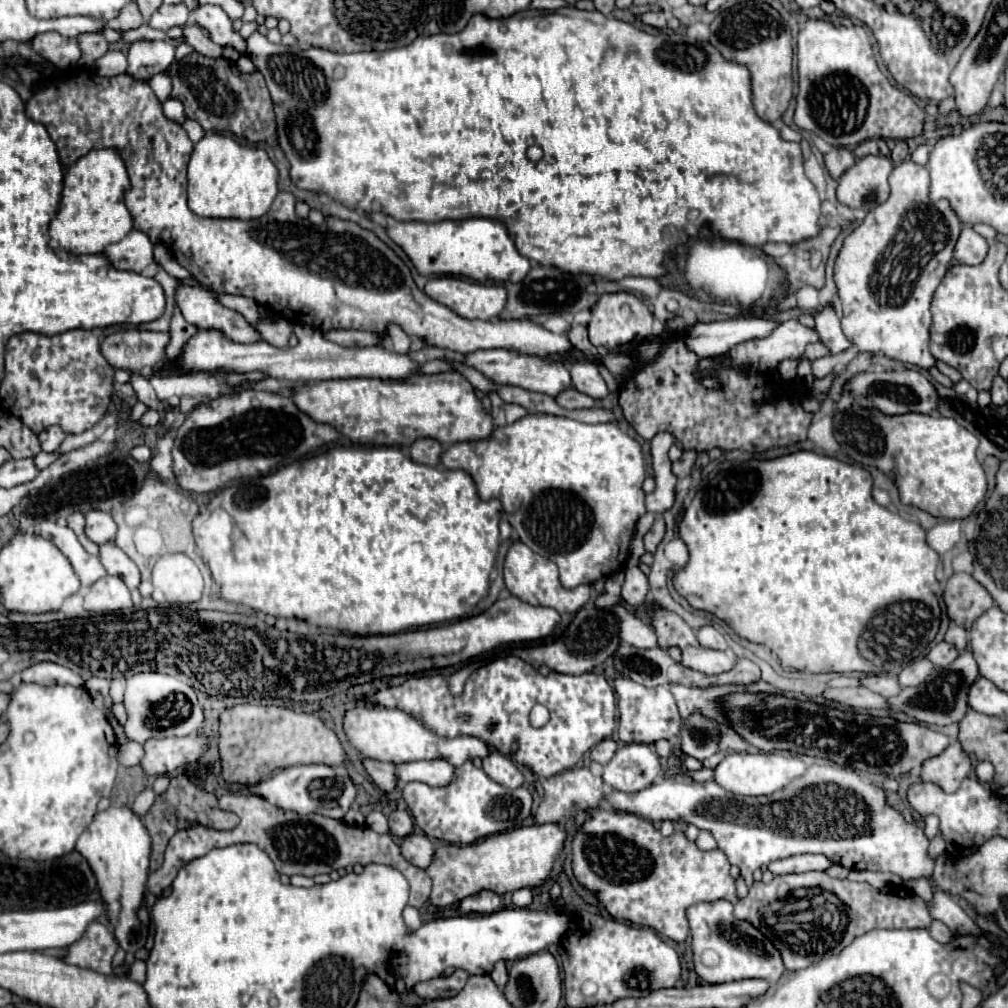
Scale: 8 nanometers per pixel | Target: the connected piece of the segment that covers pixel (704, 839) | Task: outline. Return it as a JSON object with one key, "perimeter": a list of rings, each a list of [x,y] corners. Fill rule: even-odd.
{"perimeter":[[[699,831],[699,837],[697,837],[695,845],[697,845],[701,851],[709,851],[709,849],[715,849],[715,847],[717,847],[717,845],[715,845],[715,839],[713,839],[713,835],[711,835],[709,831]]]}

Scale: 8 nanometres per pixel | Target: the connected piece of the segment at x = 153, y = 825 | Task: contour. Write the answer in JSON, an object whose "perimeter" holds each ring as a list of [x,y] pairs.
{"perimeter":[[[173,777],[167,791],[161,793],[155,799],[155,805],[151,809],[151,813],[147,817],[143,817],[143,825],[147,827],[151,841],[153,841],[153,855],[151,855],[151,869],[157,869],[161,865],[165,847],[169,843],[169,839],[179,831],[179,829],[189,829],[191,825],[205,825],[217,831],[227,831],[227,829],[235,829],[239,819],[235,813],[227,813],[221,811],[219,807],[215,807],[217,797],[205,789],[199,789],[197,785],[193,785],[191,781],[187,781],[187,777]]]}

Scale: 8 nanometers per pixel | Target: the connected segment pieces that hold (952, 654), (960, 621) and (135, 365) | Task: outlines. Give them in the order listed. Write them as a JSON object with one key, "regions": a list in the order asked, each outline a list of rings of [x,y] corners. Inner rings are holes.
{"regions":[[[[941,641],[941,643],[937,643],[935,647],[931,647],[931,651],[927,653],[927,659],[929,659],[935,667],[945,667],[945,665],[949,665],[957,655],[959,655],[959,653],[957,653],[957,649],[955,649],[953,645]]],[[[953,573],[949,577],[943,601],[949,619],[959,627],[971,627],[977,617],[993,607],[993,597],[969,573]]],[[[125,329],[103,339],[103,355],[115,369],[133,369],[133,373],[151,371],[163,359],[169,333]]]]}

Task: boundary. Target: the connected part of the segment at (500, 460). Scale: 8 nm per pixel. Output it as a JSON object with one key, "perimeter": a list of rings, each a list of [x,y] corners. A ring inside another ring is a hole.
{"perimeter":[[[527,415],[517,419],[511,425],[505,427],[497,427],[489,439],[481,439],[481,441],[467,441],[467,443],[455,443],[453,447],[449,447],[447,451],[443,451],[441,455],[441,463],[447,469],[465,469],[475,485],[477,485],[477,493],[481,499],[499,499],[503,505],[503,511],[509,513],[509,523],[511,527],[519,533],[521,541],[525,545],[529,545],[529,549],[533,549],[535,553],[551,559],[553,563],[557,563],[559,567],[559,579],[563,583],[563,587],[573,589],[577,585],[591,585],[603,577],[609,577],[613,571],[621,569],[629,557],[629,543],[635,531],[635,525],[639,521],[641,515],[645,515],[645,493],[643,493],[643,479],[645,479],[645,461],[643,461],[643,451],[638,441],[628,433],[623,433],[615,423],[579,423],[567,417],[557,417],[557,415]]]}

